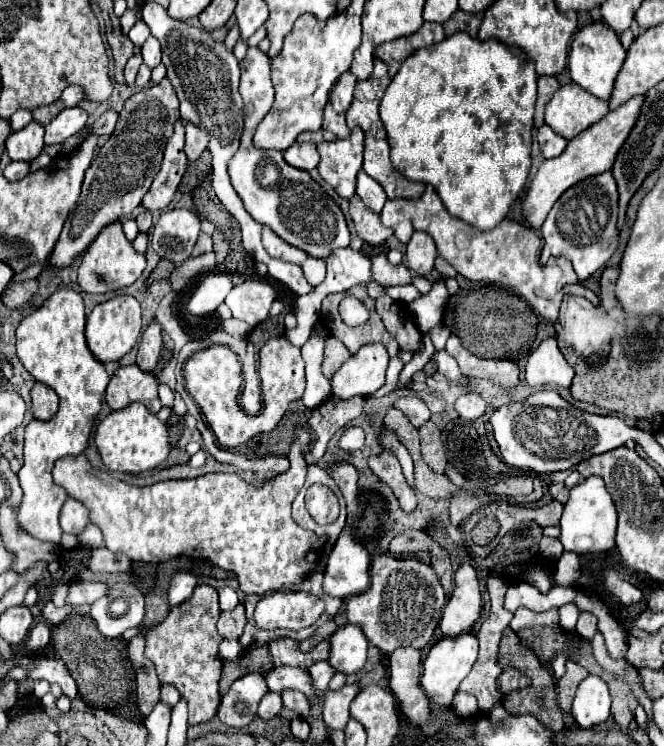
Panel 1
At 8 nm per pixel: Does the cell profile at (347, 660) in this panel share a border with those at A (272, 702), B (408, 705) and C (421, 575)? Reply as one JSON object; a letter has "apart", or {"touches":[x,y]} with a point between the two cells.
{"A":"apart","B":"apart","C":{"touches":[361,629]}}

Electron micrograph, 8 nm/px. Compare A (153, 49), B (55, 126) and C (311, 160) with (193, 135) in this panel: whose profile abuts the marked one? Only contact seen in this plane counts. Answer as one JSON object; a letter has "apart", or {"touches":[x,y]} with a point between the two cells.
{"A":"apart","B":"apart","C":"apart"}

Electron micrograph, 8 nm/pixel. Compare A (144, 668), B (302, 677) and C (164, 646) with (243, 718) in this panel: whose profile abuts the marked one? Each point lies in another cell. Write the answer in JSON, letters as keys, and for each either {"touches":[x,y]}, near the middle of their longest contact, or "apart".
{"A":"apart","B":{"touches":[266,682]},"C":{"touches":[218,706]}}

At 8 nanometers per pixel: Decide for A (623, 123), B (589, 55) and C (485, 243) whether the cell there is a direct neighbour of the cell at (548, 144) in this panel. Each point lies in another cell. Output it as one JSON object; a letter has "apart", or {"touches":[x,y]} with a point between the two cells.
{"A":{"touches":[560,153]},"B":"apart","C":"apart"}

